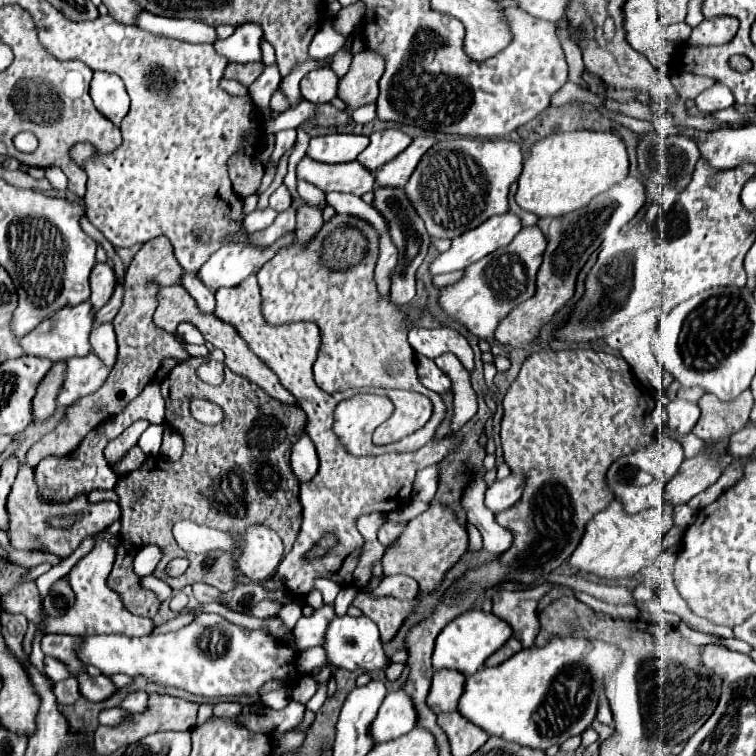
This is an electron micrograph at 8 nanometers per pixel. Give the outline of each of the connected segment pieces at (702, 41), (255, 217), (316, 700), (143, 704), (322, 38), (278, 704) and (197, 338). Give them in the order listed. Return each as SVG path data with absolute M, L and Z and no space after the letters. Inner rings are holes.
M717 17L715 21L703 21L695 27L687 39L693 47L707 47L707 45L723 45L731 41L737 33L737 19L733 17Z
M267 207L267 209L255 209L247 215L247 223L245 223L245 231L247 233L255 233L255 231L261 231L265 227L269 227L273 223L273 219L277 217L277 213Z
M327 682L319 683L319 688L317 692L309 700L309 705L306 705L306 708L315 713L318 712L318 710L322 707L327 697L328 697Z
M129 693L121 703L123 709L131 713L145 713L147 711L147 695L145 693Z
M325 21L309 45L309 55L313 59L325 59L329 55L335 55L343 45L345 45L345 35L335 31L331 21Z
M281 690L269 692L267 694L262 695L260 698L262 703L267 708L275 711L283 709L291 701L291 698L288 696L288 694Z
M181 323L179 325L179 337L181 339L185 339L187 343L191 343L191 345L205 345L205 341L203 341L203 335L199 333L199 329L195 327L195 325L191 325L191 323Z

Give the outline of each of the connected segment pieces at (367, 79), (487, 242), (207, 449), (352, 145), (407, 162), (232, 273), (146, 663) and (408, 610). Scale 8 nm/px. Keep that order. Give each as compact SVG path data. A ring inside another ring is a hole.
M365 49L365 51L353 55L353 63L351 63L349 73L339 81L339 97L349 103L347 111L353 111L353 109L357 109L365 103L375 103L377 101L379 79L383 75L383 71L385 71L385 61L383 61L383 57L379 57L379 53L375 53L371 49Z
M503 213L499 217L491 217L479 225L479 229L471 229L471 233L463 233L463 237L455 237L449 251L441 253L431 263L431 273L451 273L459 269L467 269L475 261L485 255L509 245L513 237L521 231L521 219L515 213Z
M219 349L211 351L207 357L195 357L175 365L165 381L161 383L165 399L165 419L179 431L185 439L185 453L181 461L167 463L159 459L147 459L147 463L121 477L115 487L121 507L121 535L133 545L157 545L163 551L163 557L155 569L155 577L167 581L171 589L183 589L197 581L217 587L219 591L231 591L247 579L229 565L225 555L217 555L217 561L203 565L205 557L189 555L179 549L171 525L181 519L189 519L207 527L221 527L223 531L241 531L251 523L267 523L283 539L285 549L289 551L301 529L301 503L299 503L299 479L293 475L289 457L291 445L299 439L299 433L305 431L303 409L297 405L285 405L275 401L259 385L239 377L231 369L225 369L225 381L217 387L203 383L197 377L197 367L207 359L223 361ZM193 397L209 399L221 405L225 419L219 425L201 425L193 419L189 403ZM221 475L221 477L219 477ZM143 493L143 497L141 497ZM185 557L189 567L179 577L169 577L165 567L171 559ZM193 565L197 565L197 575L193 575Z
M321 135L313 137L307 149L307 157L315 161L327 161L327 163L347 163L355 161L357 155L369 145L369 137L365 135Z
M417 137L399 157L395 157L395 161L389 161L387 165L383 165L383 169L379 169L379 173L375 173L375 185L377 187L405 187L419 159L435 143L437 143L435 137Z
M289 233L275 241L267 249L255 249L245 245L225 245L199 269L199 279L211 289L235 287L247 279L255 269L263 267L281 247L287 247L295 241L295 233Z
M323 605L311 617L301 617L293 627L295 649L283 645L277 639L271 639L265 631L243 631L221 619L219 615L201 613L191 625L164 635L83 637L81 643L75 647L75 653L79 661L83 661L83 665L97 667L105 677L117 673L135 677L137 673L159 685L177 687L193 695L201 695L209 701L239 699L243 695L259 695L261 687L273 679L281 679L289 683L289 687L295 687L297 683L291 681L301 679L301 673L297 671L297 655L309 647L323 645L327 625L333 617L335 611L331 605Z
M361 587L351 605L359 607L363 611L363 615L373 619L375 625L379 627L381 643L389 643L397 635L401 623L413 613L413 607L417 605L417 601L415 599L399 601L389 595L375 597L371 591L365 591Z

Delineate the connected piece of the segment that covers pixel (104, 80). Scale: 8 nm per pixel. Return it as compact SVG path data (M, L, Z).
M95 73L91 81L91 99L103 117L117 127L121 125L129 109L129 95L117 75Z

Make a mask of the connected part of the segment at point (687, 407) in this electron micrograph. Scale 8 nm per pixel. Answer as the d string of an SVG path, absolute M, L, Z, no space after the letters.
M675 399L667 405L667 425L675 431L679 431L681 435L689 433L693 429L693 425L699 419L699 405L693 401L683 401L683 399Z

